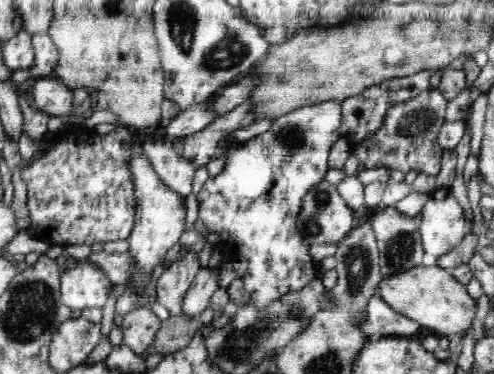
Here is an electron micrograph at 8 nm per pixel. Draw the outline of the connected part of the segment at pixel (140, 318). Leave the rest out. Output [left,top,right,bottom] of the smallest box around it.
[123,306,162,356]

